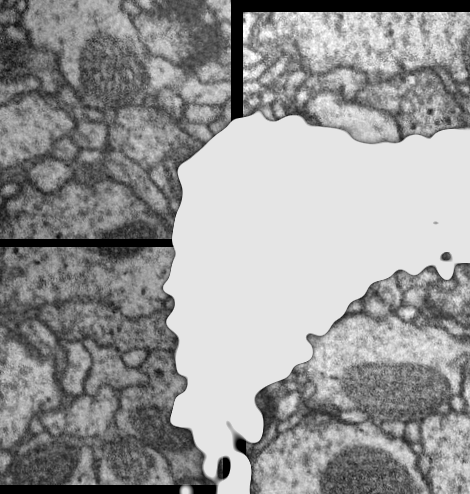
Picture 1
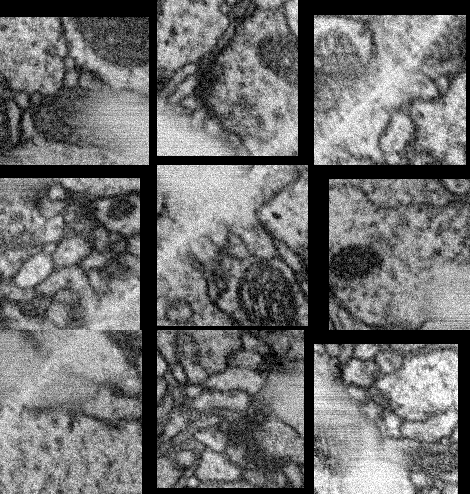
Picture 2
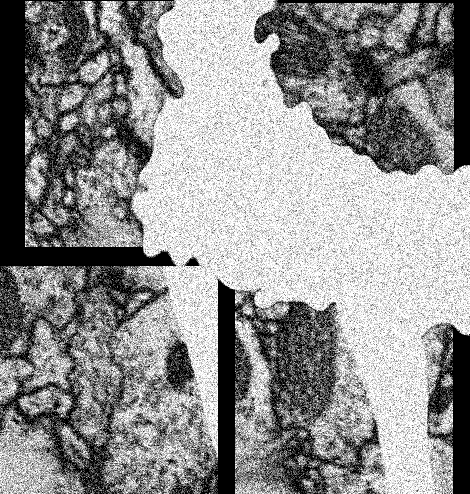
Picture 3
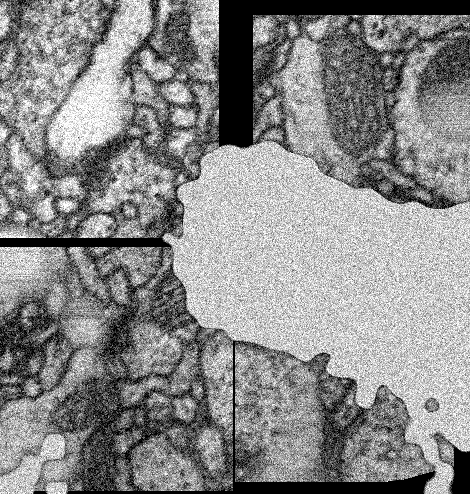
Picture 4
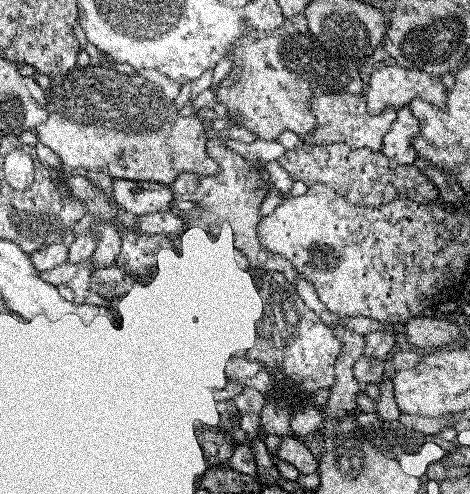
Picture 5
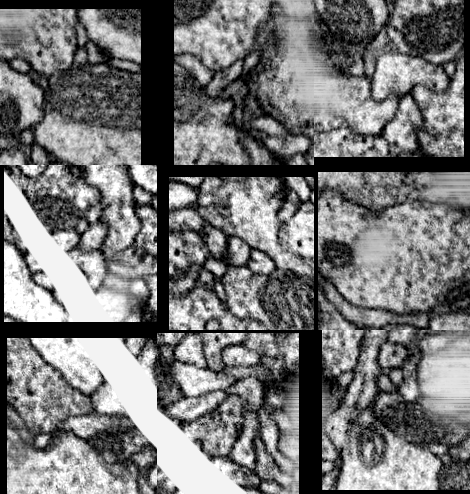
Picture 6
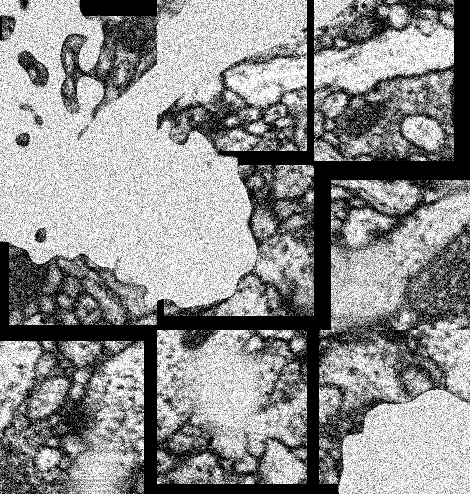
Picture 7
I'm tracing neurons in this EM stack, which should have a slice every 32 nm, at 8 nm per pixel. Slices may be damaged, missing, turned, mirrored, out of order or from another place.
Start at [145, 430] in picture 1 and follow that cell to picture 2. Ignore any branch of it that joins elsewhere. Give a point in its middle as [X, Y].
[266, 64]

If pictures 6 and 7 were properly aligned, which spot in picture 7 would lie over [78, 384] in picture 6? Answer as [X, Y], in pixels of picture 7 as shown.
[237, 68]

